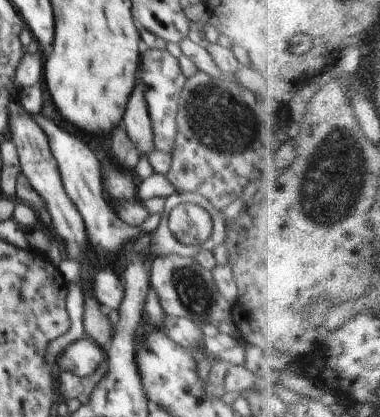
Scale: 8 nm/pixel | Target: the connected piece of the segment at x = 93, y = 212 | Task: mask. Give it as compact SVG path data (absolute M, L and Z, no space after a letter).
M35 114L33 120L51 140L51 150L53 150L53 156L59 164L63 186L65 186L69 198L73 200L73 204L77 206L77 210L81 212L82 219L85 220L84 225L87 228L87 234L89 234L89 242L91 242L97 258L103 264L109 264L119 254L123 244L127 244L129 240L140 236L143 230L140 227L131 228L125 222L121 222L117 218L118 214L115 214L111 210L111 206L105 202L105 198L103 198L104 182L101 182L103 180L102 166L99 166L99 160L93 154L93 150L81 138L69 136L67 132L59 130L57 124L53 124L51 120L45 120L41 114Z

